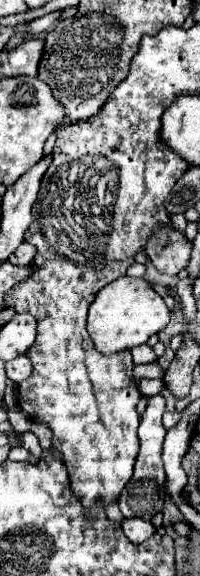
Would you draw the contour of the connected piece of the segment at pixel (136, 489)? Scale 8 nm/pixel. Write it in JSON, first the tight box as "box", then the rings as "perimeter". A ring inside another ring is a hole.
{"box":[119,392,167,520],"perimeter":[[[161,392],[149,396],[147,408],[141,414],[141,422],[139,422],[139,428],[137,428],[141,448],[139,448],[139,456],[137,456],[137,462],[135,462],[135,474],[119,496],[119,510],[125,518],[139,516],[143,520],[151,520],[153,514],[163,508],[163,502],[165,502],[165,488],[163,488],[165,472],[163,472],[163,462],[161,462],[161,444],[163,444],[163,438],[165,438],[165,432],[167,432],[161,424],[163,412],[165,412],[165,396]]]}

